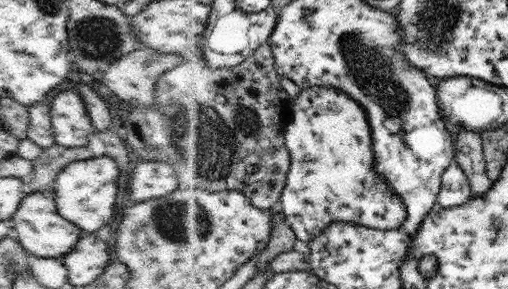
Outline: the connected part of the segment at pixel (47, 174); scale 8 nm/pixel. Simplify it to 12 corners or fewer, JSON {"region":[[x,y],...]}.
{"region":[[54,144],[34,159],[30,191],[52,193],[61,170],[95,157]]}

